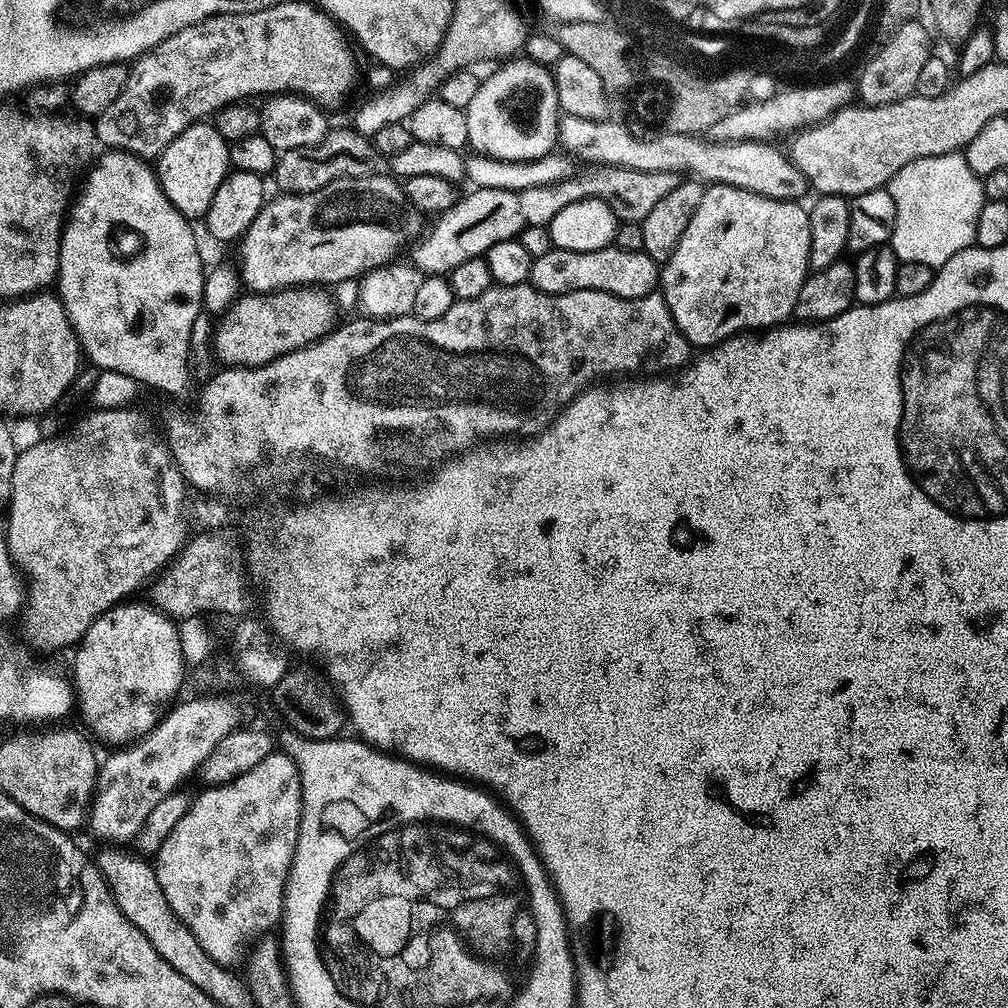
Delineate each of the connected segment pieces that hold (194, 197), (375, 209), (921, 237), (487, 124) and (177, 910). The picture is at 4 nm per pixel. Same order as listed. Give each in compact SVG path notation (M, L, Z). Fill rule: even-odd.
M208 122L191 124L174 142L170 142L160 153L154 164L156 177L160 179L166 198L189 222L199 221L210 210L218 186L222 186L230 171L229 141Z
M388 174L343 176L341 180L330 182L326 186L322 186L318 190L310 193L302 193L300 195L280 194L277 195L277 197L277 200L269 199L267 203L265 203L263 210L258 214L258 218L254 218L254 222L249 226L248 231L244 233L238 244L238 247L240 247L240 264L238 263L238 271L243 287L247 289L249 293L278 292L282 288L295 288L297 286L334 286L343 280L356 280L372 268L393 263L393 261L399 257L396 255L398 255L404 247L407 249L409 245L421 235L421 213L412 207L410 201L406 198L403 187Z
M947 152L941 156L927 156L918 158L898 174L886 186L888 192L894 198L894 210L896 211L896 225L892 231L890 249L897 261L903 263L924 263L926 266L939 270L947 260L954 258L963 248L971 248L977 243L976 227L980 212L986 203L984 198L984 186L981 177L970 170L966 158L960 152Z
M512 58L496 67L500 66L481 79L478 92L466 109L466 130L471 151L481 156L493 156L496 160L537 160L547 156L557 147L560 134L562 113L556 80L549 69L527 58Z
M273 750L269 756L262 758L262 762L258 762L258 766L246 770L246 774L225 784L219 784L217 788L205 787L203 791L204 793L197 800L193 799L189 803L186 814L182 814L178 826L174 826L174 830L170 830L166 842L162 842L162 846L154 853L154 867L158 886L162 886L162 894L166 894L166 902L170 902L176 917L191 930L194 938L198 938L205 954L217 960L219 964L228 966L231 965L231 960L239 954L243 944L251 945L257 938L271 933L272 927L275 924L277 927L284 915L284 887L288 884L288 867L292 864L292 855L296 849L298 830L300 829L300 811L302 810L300 769L296 767L296 763L290 757L284 755L283 751Z

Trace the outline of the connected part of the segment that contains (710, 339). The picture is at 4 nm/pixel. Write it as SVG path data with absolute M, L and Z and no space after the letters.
M714 184L705 187L702 202L698 202L698 210L694 210L694 218L690 218L690 226L686 226L686 234L682 234L678 246L672 252L672 257L663 265L658 276L658 291L664 297L678 330L688 339L689 345L696 350L707 350L713 344L720 344L730 336L743 334L749 330L767 330L773 326L783 325L795 313L798 294L810 275L809 258L810 218L808 208L803 203L766 198L762 194L754 194L750 190L742 190L729 184Z

